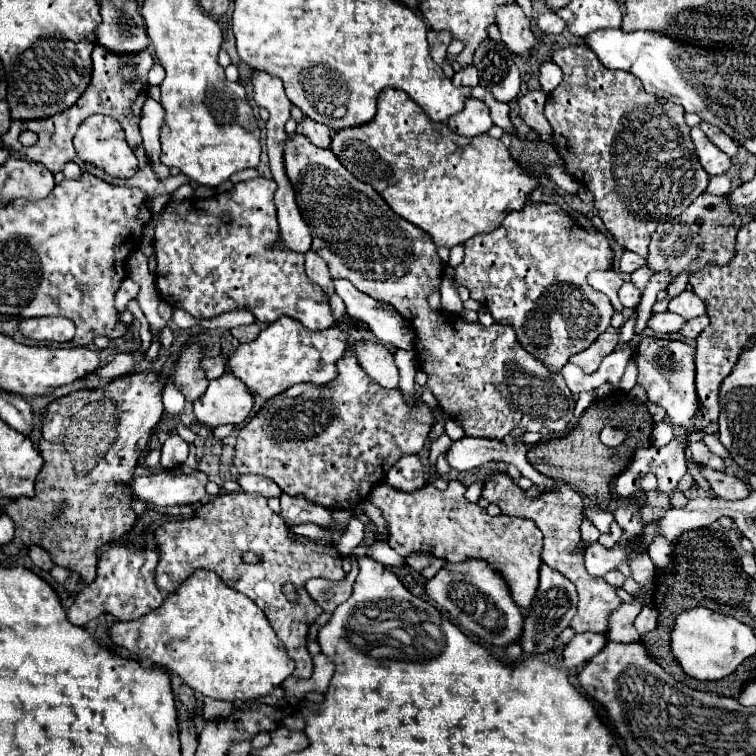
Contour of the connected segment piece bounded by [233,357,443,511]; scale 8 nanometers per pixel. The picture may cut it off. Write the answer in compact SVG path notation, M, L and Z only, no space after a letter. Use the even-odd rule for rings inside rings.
M343 357L337 363L337 377L317 387L317 397L299 399L285 393L271 397L265 407L249 419L241 429L235 445L233 465L237 473L255 473L273 479L283 493L301 495L303 499L323 505L327 509L355 509L367 501L371 489L385 481L387 471L403 457L415 455L423 449L425 437L433 423L443 419L441 407L431 409L421 399L407 405L401 389L383 389L363 371L355 357Z

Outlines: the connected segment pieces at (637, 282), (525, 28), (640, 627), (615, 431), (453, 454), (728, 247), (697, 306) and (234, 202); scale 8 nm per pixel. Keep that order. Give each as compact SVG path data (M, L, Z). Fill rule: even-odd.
M641 267L641 269L637 269L637 271L631 273L631 283L643 293L645 287L647 287L647 283L649 283L649 277L651 277L651 271L647 271L647 267Z
M517 5L499 9L499 31L505 47L515 55L527 55L539 43L531 31L531 21Z
M643 607L643 611L635 619L635 629L639 635L647 635L657 627L657 609L655 607Z
M603 427L599 433L599 439L607 447L619 447L627 439L627 429L625 427Z
M461 437L451 443L451 447L445 451L447 463L455 471L469 471L475 467L481 467L487 461L507 461L515 465L525 477L529 477L535 485L543 485L547 491L555 489L555 481L535 471L525 453L527 445L521 447L507 447L503 441L497 439L475 439L475 437Z
M703 193L679 217L657 223L657 229L651 235L647 267L653 273L667 271L671 275L671 281L683 271L693 275L695 271L707 265L723 267L731 263L731 259L735 259L735 243L739 227L741 227L741 217L737 209L729 205L727 197L715 197Z
M685 289L677 297L669 299L669 309L673 313L679 313L683 319L693 319L705 313L705 303L691 289Z
M257 177L257 179L251 179L251 181L243 181L243 183L237 183L233 189L221 193L221 195L215 195L215 197L209 197L209 199L187 199L187 201L171 201L161 213L159 213L159 223L155 227L155 251L157 251L156 260L156 286L163 301L167 301L169 305L173 307L179 307L183 311L187 311L189 315L193 315L195 319L211 319L211 317L217 317L221 313L227 313L231 309L249 309L259 323L273 323L277 321L281 315L287 315L287 317L293 317L297 321L301 321L307 329L327 329L327 327L333 327L335 325L335 319L329 311L329 299L327 295L321 291L319 285L315 285L313 281L307 279L305 275L305 269L303 269L303 255L295 255L295 253L289 253L289 251L279 251L279 247L275 247L275 241L279 237L279 225L277 225L277 215L275 215L275 205L273 205L273 193L275 193L277 185L273 179L265 179L265 177ZM223 215L229 215L231 221L225 223L221 217Z

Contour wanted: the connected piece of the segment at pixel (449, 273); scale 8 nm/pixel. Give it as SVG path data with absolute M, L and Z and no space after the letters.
M447 267L445 269L445 281L441 283L441 309L447 313L453 313L453 315L459 315L463 311L463 301L459 299L459 293L453 287L453 283L455 283L453 269Z

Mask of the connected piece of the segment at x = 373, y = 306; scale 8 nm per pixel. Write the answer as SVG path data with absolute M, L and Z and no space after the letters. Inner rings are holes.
M345 279L335 281L335 293L345 301L347 313L353 319L363 321L381 343L393 345L397 349L413 349L415 331L409 321L405 321L393 307L387 303L383 307L379 301L371 299L371 295L355 289Z

